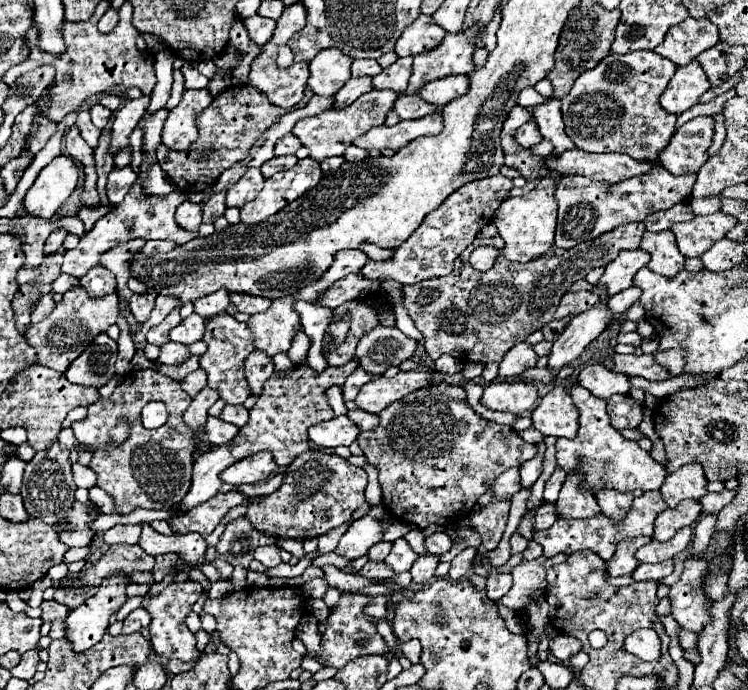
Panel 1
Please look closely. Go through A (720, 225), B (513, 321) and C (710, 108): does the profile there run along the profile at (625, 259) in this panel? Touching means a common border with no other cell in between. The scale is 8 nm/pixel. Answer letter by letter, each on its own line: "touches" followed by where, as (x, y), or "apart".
A: apart
B: touches (619, 252)
C: apart

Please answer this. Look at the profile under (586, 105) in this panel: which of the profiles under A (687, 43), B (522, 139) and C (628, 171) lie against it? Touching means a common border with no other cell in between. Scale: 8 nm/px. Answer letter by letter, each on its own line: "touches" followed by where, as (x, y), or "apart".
A: touches (664, 57)
B: apart
C: touches (616, 152)

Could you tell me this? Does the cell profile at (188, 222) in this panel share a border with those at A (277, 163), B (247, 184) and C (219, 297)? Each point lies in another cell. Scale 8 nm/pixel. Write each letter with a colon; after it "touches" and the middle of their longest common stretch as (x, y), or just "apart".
A: apart
B: apart
C: apart

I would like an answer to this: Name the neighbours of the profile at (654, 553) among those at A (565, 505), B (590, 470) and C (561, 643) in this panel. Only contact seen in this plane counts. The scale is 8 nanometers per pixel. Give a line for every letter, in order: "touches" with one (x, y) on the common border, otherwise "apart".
A: apart
B: apart
C: apart

